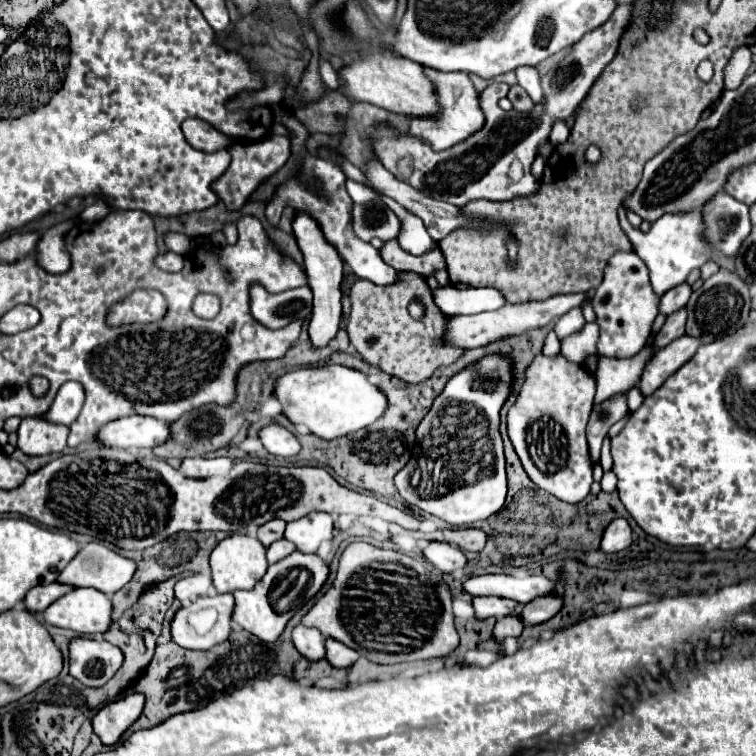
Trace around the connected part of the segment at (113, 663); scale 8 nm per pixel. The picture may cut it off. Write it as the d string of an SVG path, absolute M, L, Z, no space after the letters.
M74 638L70 642L70 674L84 686L104 686L124 664L124 654L106 640Z

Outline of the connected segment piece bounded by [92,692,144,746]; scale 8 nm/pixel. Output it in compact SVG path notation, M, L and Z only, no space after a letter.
M140 692L128 694L116 702L106 704L94 718L92 726L102 744L112 746L120 740L120 736L138 720L144 708L144 696Z

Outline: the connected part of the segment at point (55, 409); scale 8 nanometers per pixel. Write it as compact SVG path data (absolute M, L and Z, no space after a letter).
M68 381L60 386L50 410L40 414L38 418L46 420L46 422L56 422L56 424L70 426L78 417L84 401L83 386L78 382Z

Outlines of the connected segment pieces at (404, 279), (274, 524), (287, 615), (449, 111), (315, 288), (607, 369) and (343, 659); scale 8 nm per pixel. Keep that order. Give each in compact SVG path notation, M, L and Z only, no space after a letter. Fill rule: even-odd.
M398 272L398 280L388 286L378 286L370 280L358 278L352 284L350 298L352 314L346 326L350 344L368 364L382 368L386 374L400 376L412 384L420 384L428 380L434 370L454 364L466 352L466 348L446 344L444 336L448 332L450 318L434 304L434 296L426 278L416 272ZM410 298L422 298L426 304L426 316L422 320L414 320L408 314ZM368 338L376 338L376 344L368 346Z
M270 520L268 524L258 528L258 540L268 548L272 542L284 538L284 528L286 528L284 520Z
M294 552L292 556L268 566L266 574L256 582L256 586L252 590L236 590L234 592L236 604L234 604L232 620L238 622L244 630L258 636L260 640L274 642L282 634L282 630L286 628L286 624L294 616L294 612L322 588L326 578L328 578L326 562L322 562L314 554ZM282 598L286 598L286 602L280 604Z
M422 68L424 74L428 76L428 80L434 84L436 88L436 100L440 104L440 116L414 116L410 122L410 132L414 136L420 136L424 142L432 144L432 148L436 150L444 150L450 148L452 144L464 140L464 136L470 136L472 132L480 130L484 124L484 114L478 106L478 92L472 86L470 78L466 72L438 72L436 68Z
M296 210L296 216L292 220L292 228L294 228L298 248L304 256L308 286L314 292L314 310L312 310L310 324L308 324L310 344L314 348L326 348L330 344L330 340L338 334L338 326L340 326L340 318L342 318L340 282L342 282L342 274L344 274L344 260L338 254L338 250L324 238L324 232L320 230L320 224L308 212Z
M648 344L632 358L604 358L598 356L596 364L596 384L598 392L594 402L606 400L606 396L612 396L616 392L628 392L628 388L634 388L644 372L646 362L655 354L653 344Z
M328 636L326 638L326 660L336 668L346 668L358 660L358 654L356 654L356 650L352 650L346 644L340 644L338 640Z

